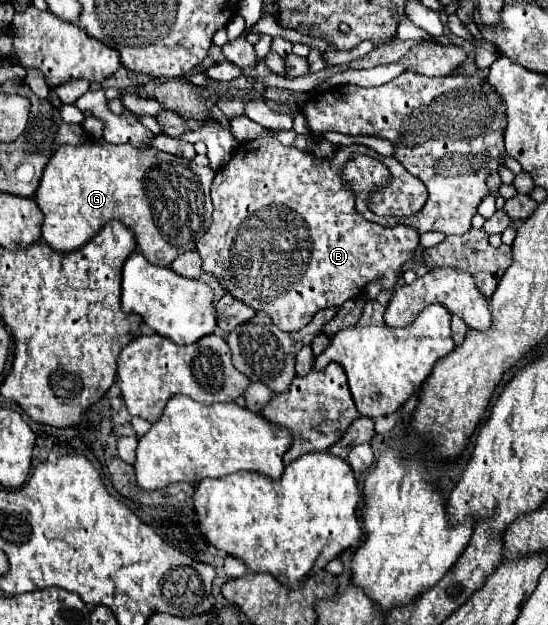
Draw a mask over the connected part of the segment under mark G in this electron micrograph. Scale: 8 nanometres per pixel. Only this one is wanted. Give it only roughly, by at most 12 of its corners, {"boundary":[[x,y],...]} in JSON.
{"boundary":[[64,144],[34,196],[56,252],[106,222],[170,266],[210,228],[212,168]]}

